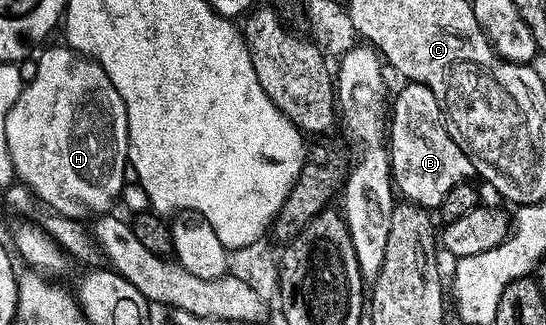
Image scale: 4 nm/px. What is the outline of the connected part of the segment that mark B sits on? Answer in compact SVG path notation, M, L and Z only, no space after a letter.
M413 81L407 82L406 87L402 87L398 91L398 96L393 96L392 103L398 106L398 111L391 110L388 115L388 127L393 131L414 131L418 127L418 131L414 131L410 135L410 139L406 139L403 143L393 144L392 162L390 164L390 173L393 175L393 186L396 188L397 194L403 200L410 200L411 203L418 203L427 209L441 208L445 195L457 183L465 183L471 178L472 164L470 156L460 149L460 145L450 135L450 128L446 122L446 115L442 111L442 107L436 101L436 97L432 93L432 89L428 89L422 83Z

